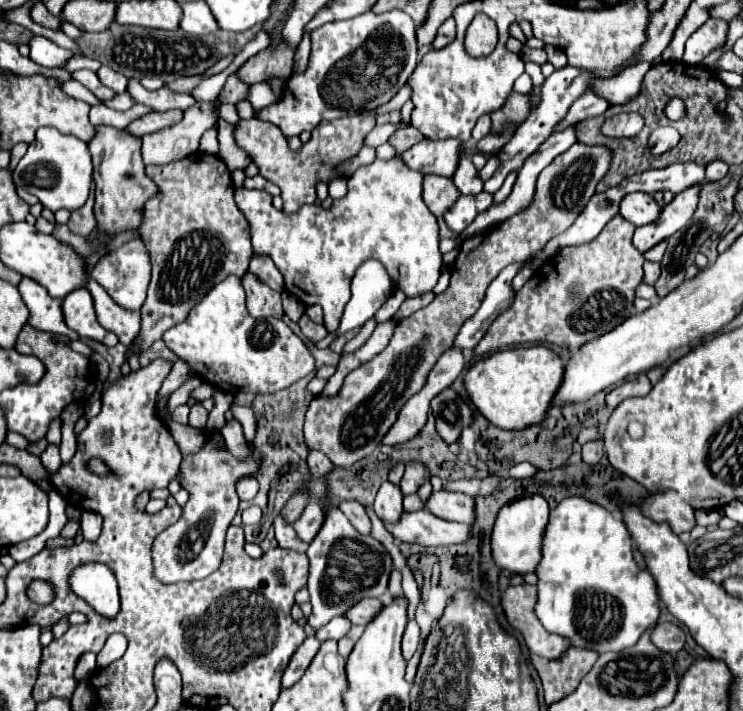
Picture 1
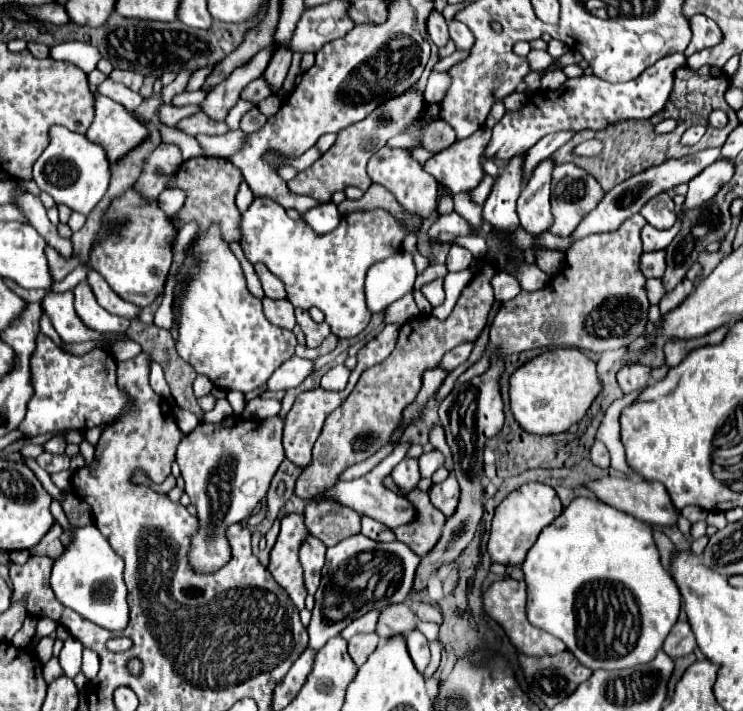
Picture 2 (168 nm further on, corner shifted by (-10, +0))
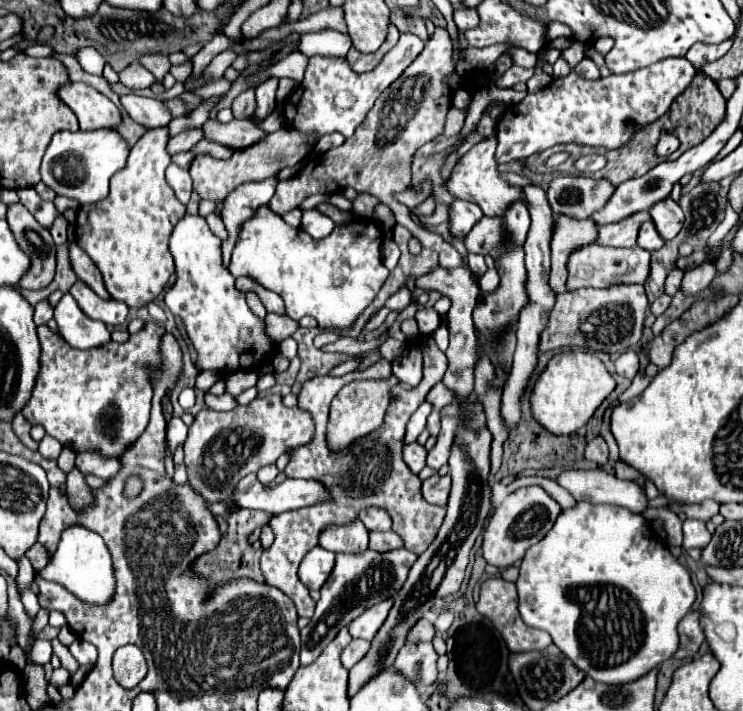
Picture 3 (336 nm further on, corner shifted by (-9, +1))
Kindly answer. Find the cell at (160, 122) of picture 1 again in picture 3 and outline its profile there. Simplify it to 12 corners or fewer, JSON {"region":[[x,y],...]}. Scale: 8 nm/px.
{"region":[[209,119],[205,139],[245,149],[265,137],[251,121]]}

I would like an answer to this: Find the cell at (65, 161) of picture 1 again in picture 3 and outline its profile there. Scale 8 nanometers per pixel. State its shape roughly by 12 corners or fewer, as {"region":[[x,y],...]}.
{"region":[[113,129],[57,131],[41,177],[57,195],[103,201],[129,147]]}

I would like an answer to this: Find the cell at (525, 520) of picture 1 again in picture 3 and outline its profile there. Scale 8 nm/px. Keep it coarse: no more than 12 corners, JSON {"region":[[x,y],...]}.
{"region":[[539,485],[493,511],[483,557],[501,569],[523,559],[561,513]]}

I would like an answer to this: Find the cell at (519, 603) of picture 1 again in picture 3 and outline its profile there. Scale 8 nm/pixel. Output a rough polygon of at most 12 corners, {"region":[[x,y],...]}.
{"region":[[483,581],[477,611],[493,621],[509,651],[541,651],[551,635],[527,627],[517,587]]}

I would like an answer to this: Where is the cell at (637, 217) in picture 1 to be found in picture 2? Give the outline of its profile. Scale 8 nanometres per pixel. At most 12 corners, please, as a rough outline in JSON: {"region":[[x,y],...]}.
{"region":[[664,192],[652,198],[640,214],[658,230],[676,222],[674,202]]}

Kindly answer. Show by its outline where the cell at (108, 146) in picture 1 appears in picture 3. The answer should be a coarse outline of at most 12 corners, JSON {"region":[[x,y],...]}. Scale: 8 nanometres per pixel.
{"region":[[67,83],[59,97],[83,131],[117,129],[121,111],[85,83]]}

